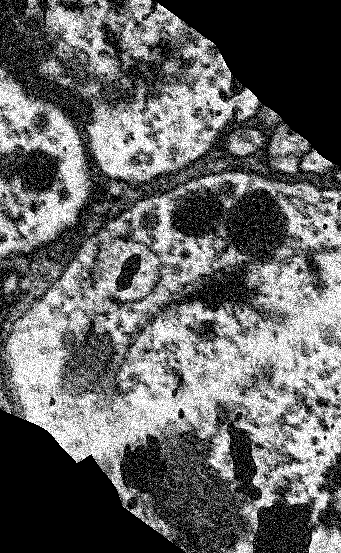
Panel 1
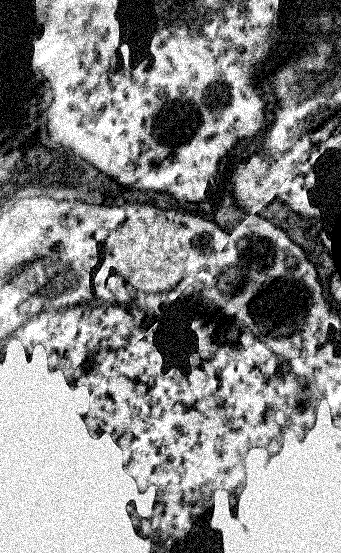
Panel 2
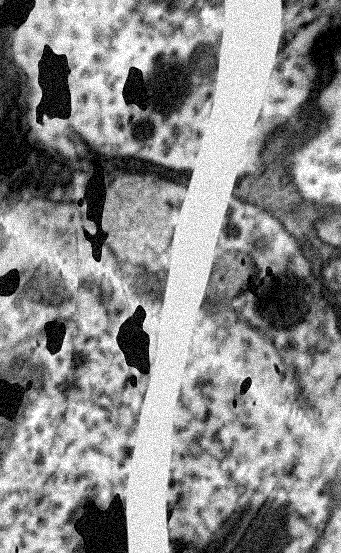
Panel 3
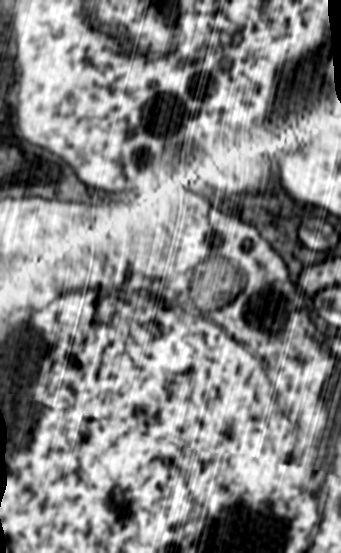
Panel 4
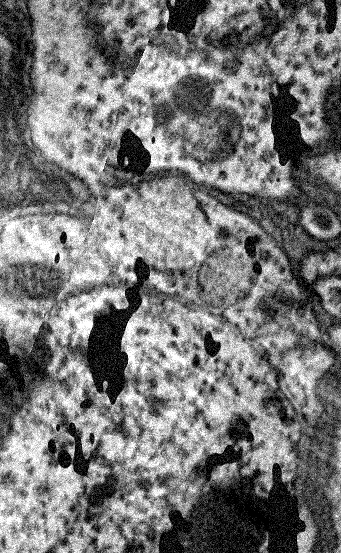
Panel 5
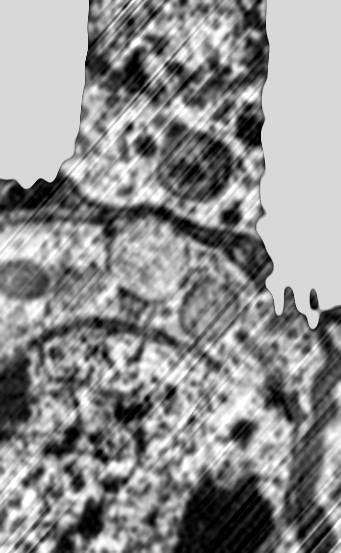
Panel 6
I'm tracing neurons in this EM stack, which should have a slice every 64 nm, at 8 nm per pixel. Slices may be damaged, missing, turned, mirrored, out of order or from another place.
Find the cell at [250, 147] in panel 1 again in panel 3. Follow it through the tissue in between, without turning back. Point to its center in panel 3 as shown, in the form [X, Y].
[337, 230]

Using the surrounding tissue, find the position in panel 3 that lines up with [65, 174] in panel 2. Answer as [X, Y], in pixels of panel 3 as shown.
[57, 169]

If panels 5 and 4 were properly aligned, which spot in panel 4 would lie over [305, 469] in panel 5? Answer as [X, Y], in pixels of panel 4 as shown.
[324, 482]

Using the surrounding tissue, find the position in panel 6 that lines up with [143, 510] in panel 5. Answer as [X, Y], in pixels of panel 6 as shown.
[147, 511]

